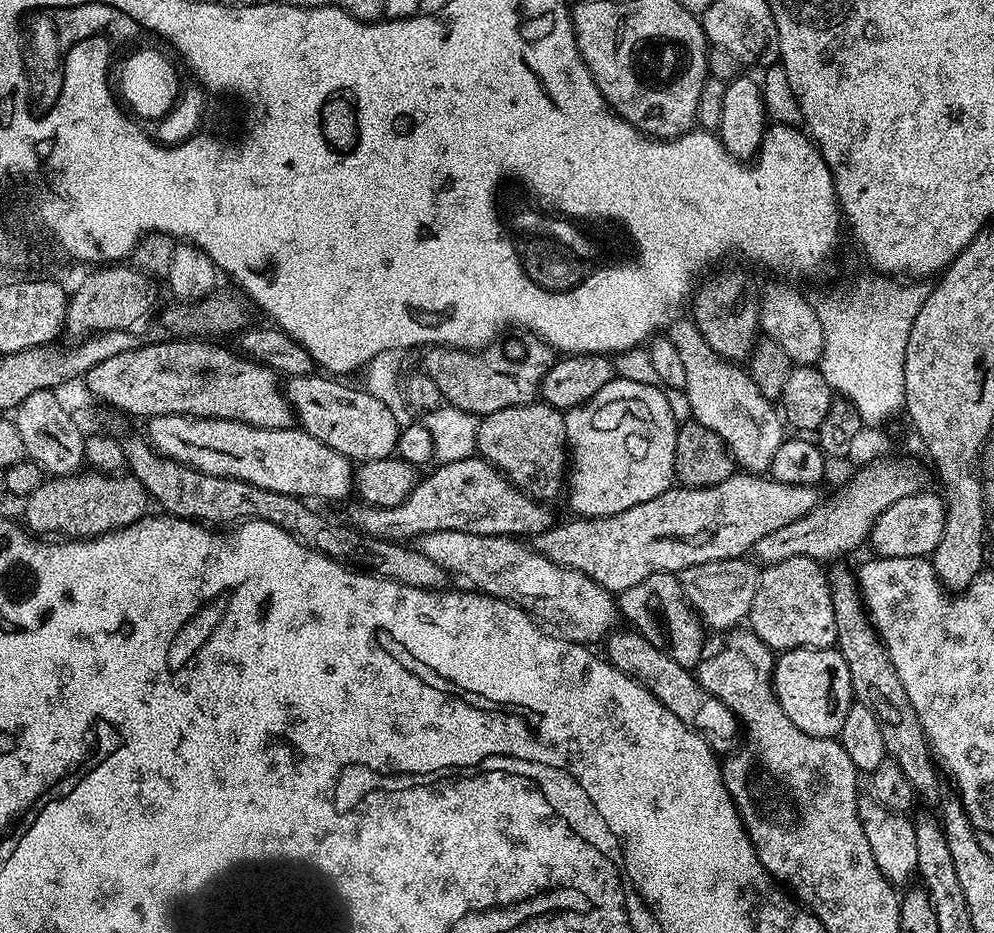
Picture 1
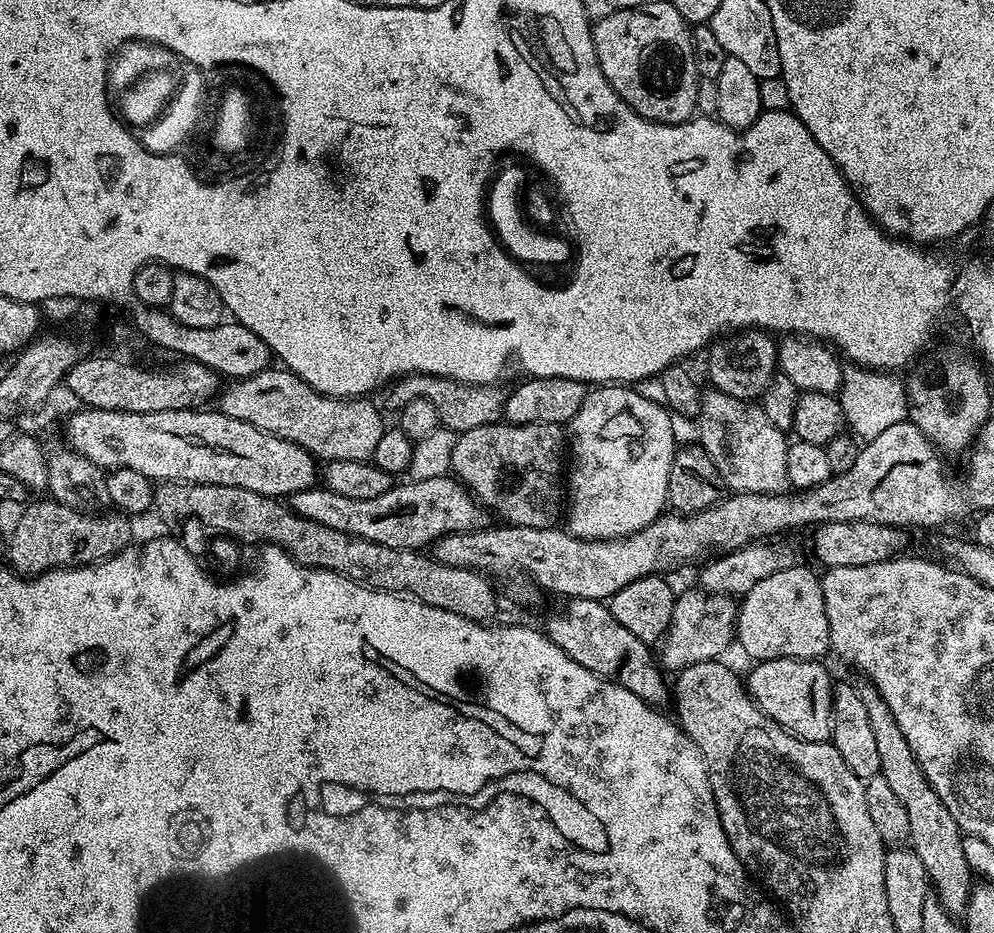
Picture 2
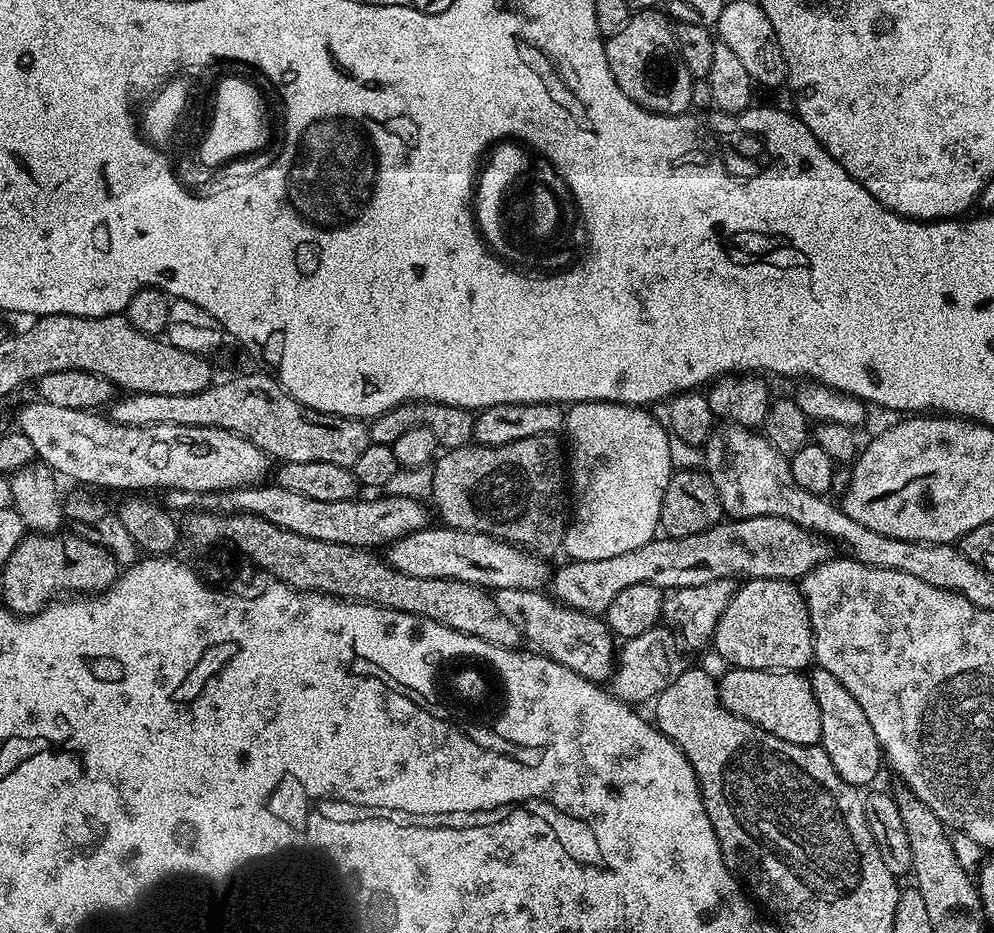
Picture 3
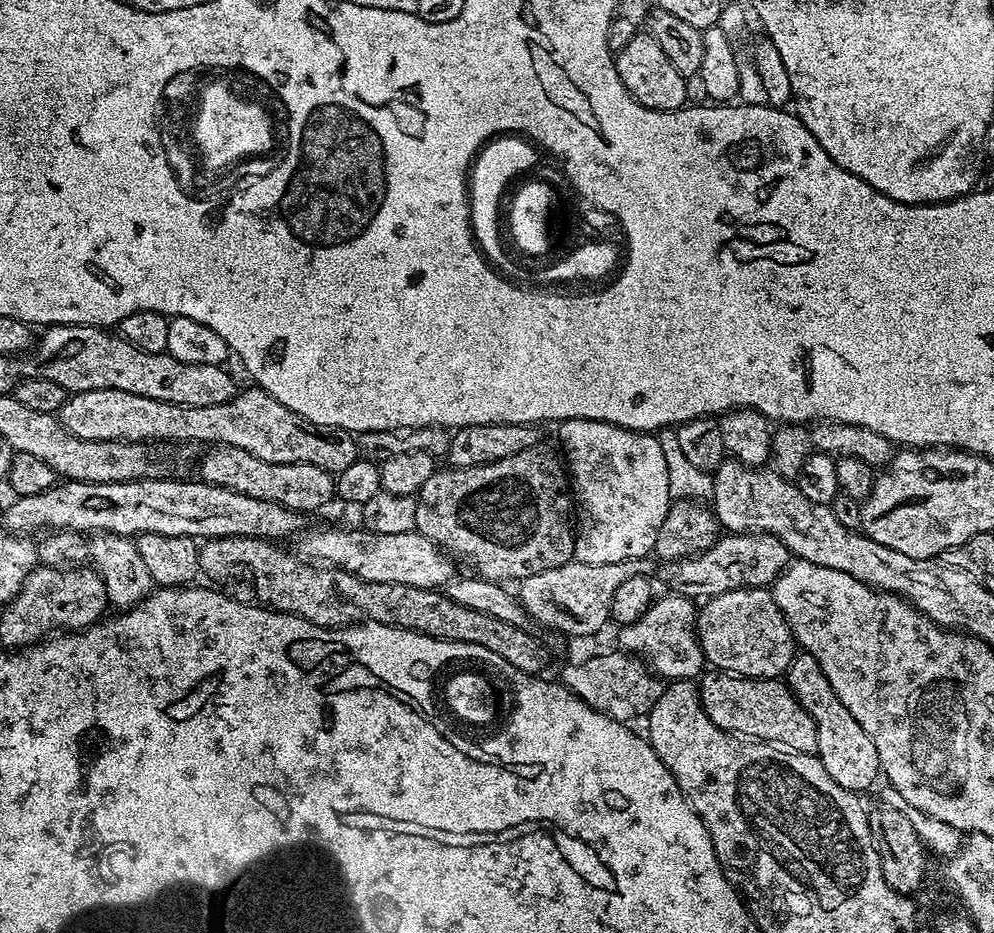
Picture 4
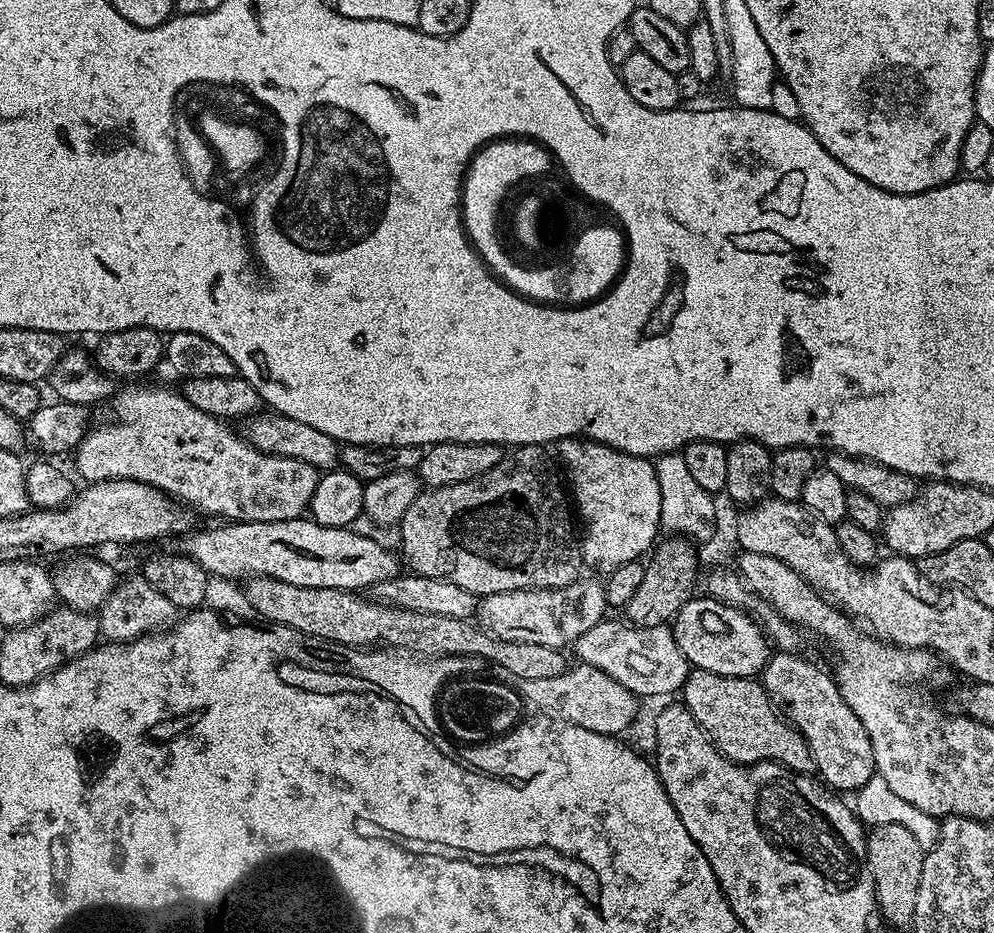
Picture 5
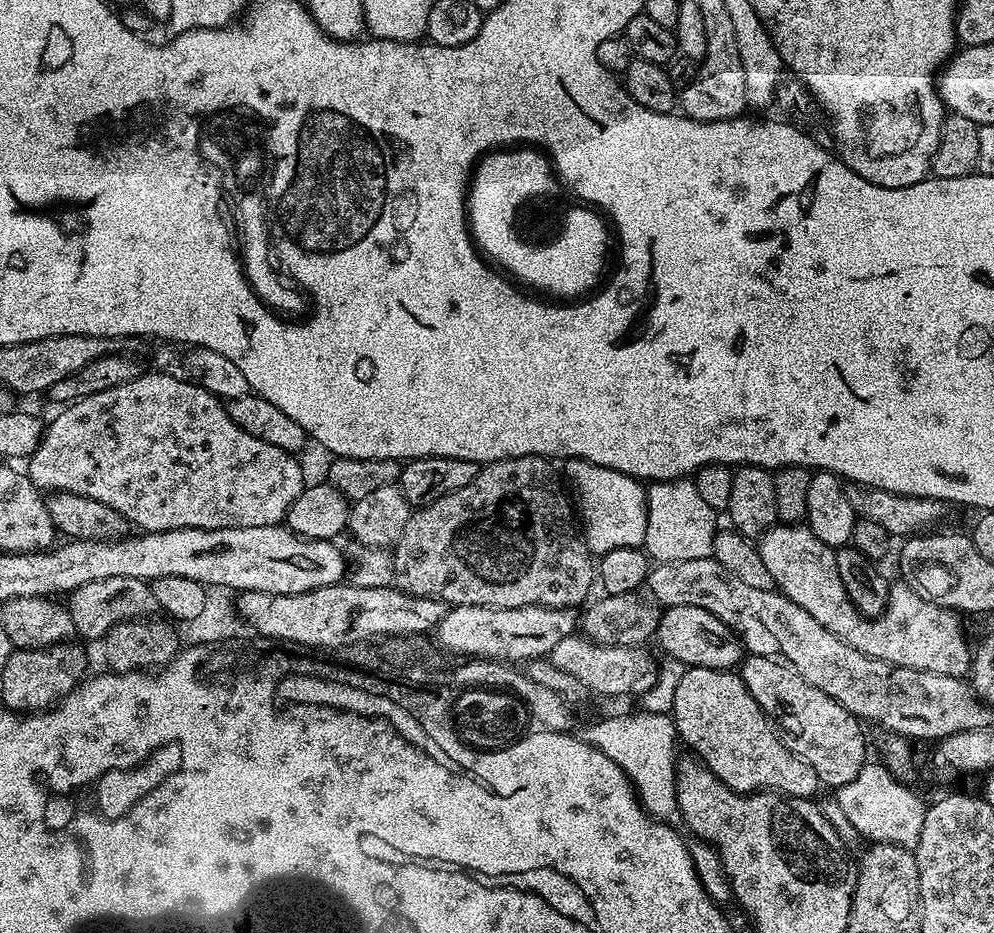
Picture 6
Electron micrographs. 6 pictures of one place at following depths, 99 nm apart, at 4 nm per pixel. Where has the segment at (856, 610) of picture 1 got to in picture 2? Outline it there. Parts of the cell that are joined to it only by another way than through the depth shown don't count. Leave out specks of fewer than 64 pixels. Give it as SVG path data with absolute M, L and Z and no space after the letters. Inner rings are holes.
M864 678L857 679L855 685L862 702L866 702L866 710L870 714L870 726L874 726L874 739L878 745L880 763L879 775L886 778L886 782L897 795L898 802L906 806L906 815L910 818L908 835L910 847L918 854L918 858L922 858L922 866L926 866L931 891L942 902L944 909L953 914L963 913L968 907L968 899L972 893L974 873L966 862L966 853L962 851L964 836L958 822L954 822L954 814L946 810L942 798L934 794L934 786L930 786L926 774L922 774L914 758L914 750L910 750L910 742L906 742L894 714L888 708L888 703L879 689Z

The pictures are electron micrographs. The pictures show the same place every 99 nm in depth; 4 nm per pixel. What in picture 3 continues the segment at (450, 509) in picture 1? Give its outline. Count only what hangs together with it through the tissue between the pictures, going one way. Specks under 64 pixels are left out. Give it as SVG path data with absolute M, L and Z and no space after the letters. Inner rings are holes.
M264 482L259 486L230 488L218 492L209 492L203 497L203 507L217 514L245 512L251 516L266 518L282 530L294 530L302 538L318 538L322 542L338 542L355 548L379 549L429 527L428 512L421 501L409 496L389 496L380 494L377 500L343 500L342 502L317 502L315 498L306 498L306 494L294 494L275 482Z

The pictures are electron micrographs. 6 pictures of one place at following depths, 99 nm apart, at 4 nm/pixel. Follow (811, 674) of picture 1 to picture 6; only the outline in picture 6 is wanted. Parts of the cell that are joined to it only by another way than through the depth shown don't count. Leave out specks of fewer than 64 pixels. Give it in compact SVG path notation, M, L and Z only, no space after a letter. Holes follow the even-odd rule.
M685 667L674 691L670 713L676 723L677 737L693 748L695 755L726 786L735 792L761 790L780 792L784 796L815 797L822 788L814 766L790 751L771 720L746 690L739 671L726 668Z

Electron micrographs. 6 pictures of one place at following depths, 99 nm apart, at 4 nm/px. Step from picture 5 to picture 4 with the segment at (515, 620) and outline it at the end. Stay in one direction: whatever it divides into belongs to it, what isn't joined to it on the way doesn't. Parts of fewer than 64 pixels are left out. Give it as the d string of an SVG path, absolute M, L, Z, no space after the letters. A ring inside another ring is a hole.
M573 559L554 570L542 570L542 574L530 574L530 578L519 581L518 599L537 625L565 632L568 636L592 636L604 623L609 623L614 593L626 578L651 573L651 559L627 560L587 564Z

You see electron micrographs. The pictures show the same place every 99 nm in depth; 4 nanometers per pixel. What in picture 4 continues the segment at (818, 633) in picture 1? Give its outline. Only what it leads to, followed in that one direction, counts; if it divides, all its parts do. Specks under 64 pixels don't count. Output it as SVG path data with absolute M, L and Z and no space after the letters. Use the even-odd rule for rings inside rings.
M735 588L726 594L705 599L696 614L696 636L704 651L704 659L713 669L730 672L734 676L749 676L755 680L774 680L787 673L790 662L795 658L798 645L790 626L778 610L771 591L763 588Z

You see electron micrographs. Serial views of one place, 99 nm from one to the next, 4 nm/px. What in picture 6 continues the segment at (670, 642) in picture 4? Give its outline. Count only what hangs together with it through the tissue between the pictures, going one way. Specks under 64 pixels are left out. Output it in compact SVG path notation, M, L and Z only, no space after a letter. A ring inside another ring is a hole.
M573 634L564 638L549 653L548 658L559 669L565 670L578 678L591 693L606 696L635 696L647 693L654 686L659 670L659 663L652 661L646 648L616 647L605 644L595 644L582 634Z

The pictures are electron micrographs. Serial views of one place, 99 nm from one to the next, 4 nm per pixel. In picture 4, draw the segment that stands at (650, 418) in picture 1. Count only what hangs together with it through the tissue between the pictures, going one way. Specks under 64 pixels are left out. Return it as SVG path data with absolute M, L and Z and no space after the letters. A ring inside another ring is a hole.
M586 418L559 421L558 428L560 428L561 444L559 444L559 447L562 449L563 459L566 461L566 472L570 477L570 491L574 497L575 559L587 564L605 564L606 562L645 559L655 549L658 529L662 527L662 518L666 518L670 503L670 482L666 474L666 458L662 455L662 446L659 439L651 432L635 432L634 430L626 430L622 426L614 426L610 422L587 420Z

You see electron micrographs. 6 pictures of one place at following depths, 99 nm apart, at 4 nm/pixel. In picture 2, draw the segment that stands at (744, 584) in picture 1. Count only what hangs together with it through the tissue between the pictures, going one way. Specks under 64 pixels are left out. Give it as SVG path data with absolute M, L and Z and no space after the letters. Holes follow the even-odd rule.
M696 586L689 592L681 591L676 597L676 605L672 611L672 625L658 644L659 667L676 674L691 664L721 659L725 655L723 652L728 647L733 647L736 639L737 611L737 601L731 596L707 593Z

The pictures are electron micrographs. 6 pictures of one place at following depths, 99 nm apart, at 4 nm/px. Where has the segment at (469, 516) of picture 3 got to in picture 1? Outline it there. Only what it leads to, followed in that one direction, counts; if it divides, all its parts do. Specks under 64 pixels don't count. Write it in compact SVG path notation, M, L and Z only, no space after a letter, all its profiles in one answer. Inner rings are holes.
M543 402L519 404L506 410L498 410L480 420L476 452L480 459L487 464L493 464L498 472L506 476L515 488L522 489L527 496L541 502L552 502L559 492L561 495L562 485L566 480L566 457L569 450L564 412Z

